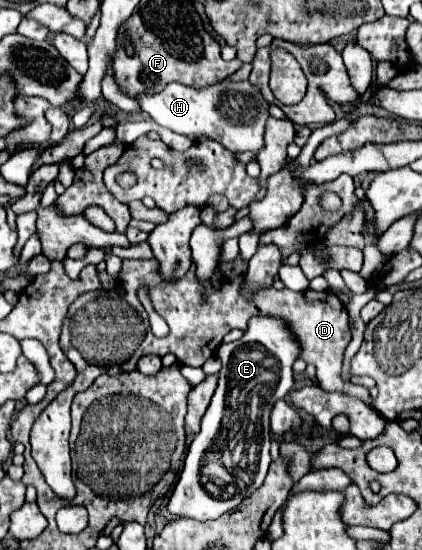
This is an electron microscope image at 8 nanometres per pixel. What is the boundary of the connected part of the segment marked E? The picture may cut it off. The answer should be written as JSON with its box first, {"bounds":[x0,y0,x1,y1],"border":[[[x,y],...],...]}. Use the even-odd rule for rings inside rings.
{"bounds":[166,317,298,521],"border":[[[252,317],[244,337],[222,343],[216,357],[222,361],[216,393],[202,419],[200,433],[190,443],[184,469],[166,505],[168,513],[196,521],[222,517],[264,481],[270,465],[270,411],[294,385],[292,363],[298,357],[298,343],[282,319]],[[208,451],[222,453],[226,469],[202,467]]]}

